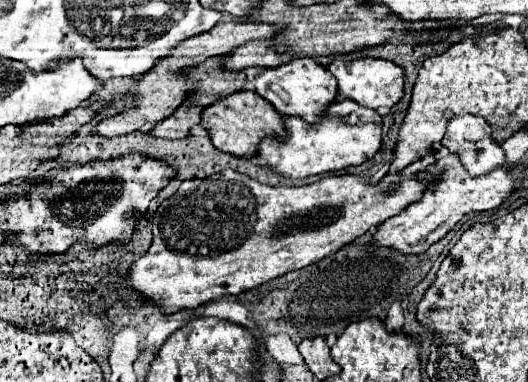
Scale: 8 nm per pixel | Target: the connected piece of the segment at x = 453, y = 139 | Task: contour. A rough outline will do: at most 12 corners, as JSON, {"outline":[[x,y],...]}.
{"outline":[[454,116],[442,146],[466,172],[482,176],[506,164],[486,120]]}

